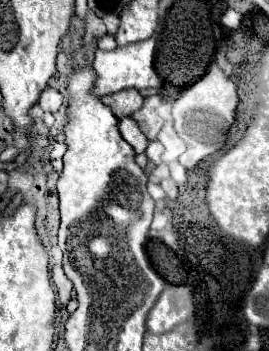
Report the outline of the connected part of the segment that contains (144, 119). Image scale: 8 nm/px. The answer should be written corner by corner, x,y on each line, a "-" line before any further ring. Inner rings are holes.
156,94
156,96
148,96
148,98
144,98
142,108
132,114
132,118
136,120
136,124
140,126
142,134
144,134
148,140
156,140
156,136
158,136
162,124
164,124
164,120
162,120
162,118
158,116
158,112
156,112
156,106
158,106
160,102
162,102
162,98
160,98
158,94

